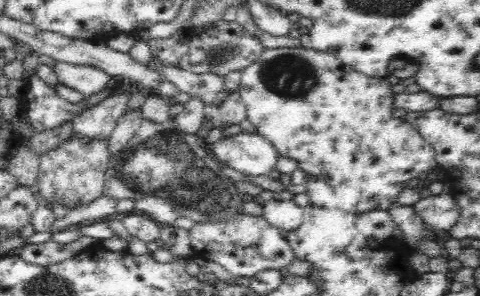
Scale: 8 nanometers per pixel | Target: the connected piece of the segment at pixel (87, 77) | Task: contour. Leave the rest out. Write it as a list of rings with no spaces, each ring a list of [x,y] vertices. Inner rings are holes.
[[[60,61],[53,66],[53,69],[59,84],[75,89],[84,97],[95,95],[95,93],[103,91],[106,87],[120,85],[112,75],[97,68],[97,66],[75,65],[70,62]]]

